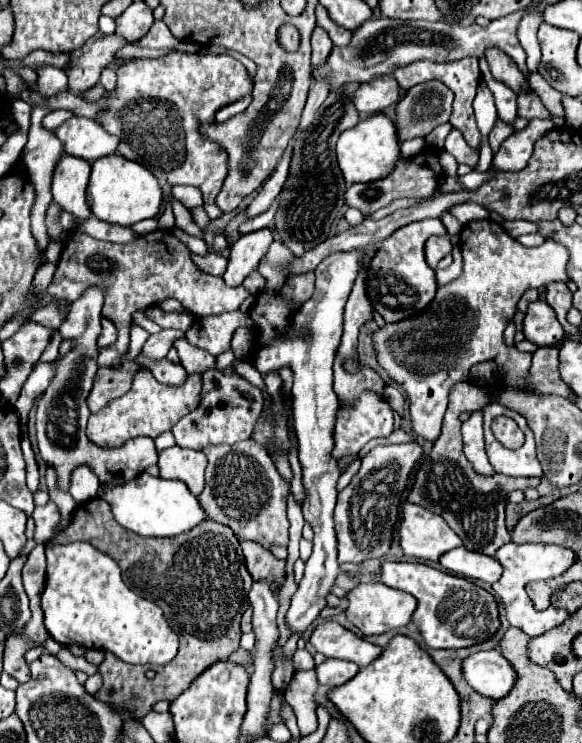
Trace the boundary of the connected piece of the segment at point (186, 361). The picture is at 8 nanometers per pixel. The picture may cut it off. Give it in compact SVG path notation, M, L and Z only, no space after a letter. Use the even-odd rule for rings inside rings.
M184 337L174 341L174 349L178 351L180 365L186 369L186 373L202 373L206 369L212 369L216 363L212 355L206 355L206 351L192 347Z

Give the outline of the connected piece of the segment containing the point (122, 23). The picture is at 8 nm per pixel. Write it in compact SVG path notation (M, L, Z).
M140 1L140 3L132 3L114 21L116 21L116 33L122 35L128 41L128 45L134 45L150 31L154 17L152 17L152 11Z

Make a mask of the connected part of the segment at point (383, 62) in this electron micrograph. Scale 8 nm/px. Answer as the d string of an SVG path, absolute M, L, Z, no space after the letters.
M516 11L512 15L494 19L488 27L480 27L480 25L454 27L448 23L400 21L400 19L386 19L386 17L370 19L362 27L356 29L356 33L352 35L352 43L348 47L344 47L344 49L334 47L328 61L314 71L314 77L316 79L328 77L330 89L338 89L350 81L366 83L366 81L374 79L376 75L392 75L394 67L402 67L402 65L408 65L408 63L414 63L420 59L434 61L434 63L448 63L448 61L458 61L464 57L480 59L480 57L484 57L484 51L488 51L490 47L496 47L496 49L504 51L506 55L510 55L516 61L516 65L522 69L522 73L528 75L526 53L520 47L518 37L516 37L516 27L518 27L522 13L524 11Z

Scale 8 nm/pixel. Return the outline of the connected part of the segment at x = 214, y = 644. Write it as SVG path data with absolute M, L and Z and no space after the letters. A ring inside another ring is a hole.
M96 497L90 503L78 505L72 515L72 523L62 533L58 533L56 539L46 543L46 547L66 545L66 543L74 543L74 541L88 541L102 553L108 553L118 565L124 565L124 581L138 581L138 585L142 585L142 597L154 601L164 611L168 623L172 627L176 627L176 633L180 635L178 655L168 665L146 665L146 667L144 665L126 665L111 652L104 651L105 656L99 666L99 673L105 686L102 686L96 693L96 697L110 703L124 719L128 719L128 717L142 719L152 709L152 705L160 699L174 701L182 691L186 691L186 687L190 687L190 683L198 675L202 675L202 671L206 671L206 667L214 665L216 661L224 661L234 651L238 651L238 643L240 643L240 635L242 635L240 633L240 617L246 611L246 607L250 605L246 595L250 593L252 577L246 571L240 541L236 539L236 535L232 533L230 527L206 519L198 527L190 529L186 535L176 535L170 539L142 539L140 535L134 535L134 533L122 529L114 521L110 505ZM150 669L156 673L154 679L146 677L146 671L150 671Z

